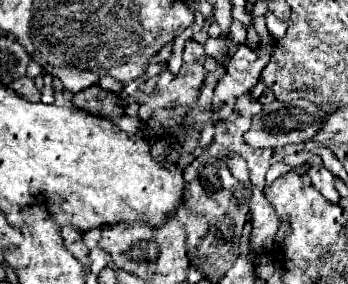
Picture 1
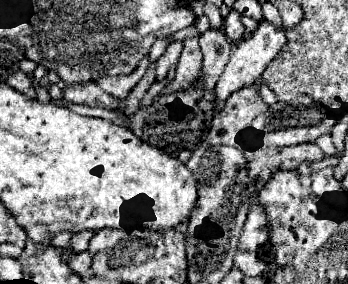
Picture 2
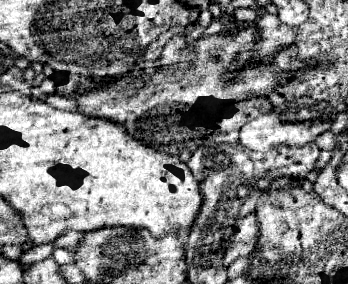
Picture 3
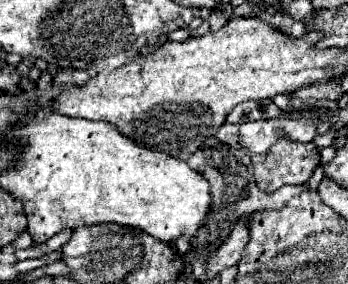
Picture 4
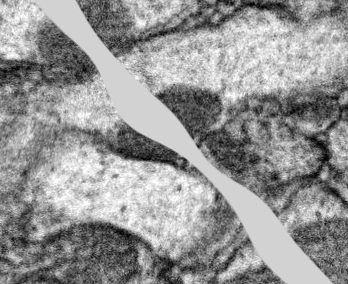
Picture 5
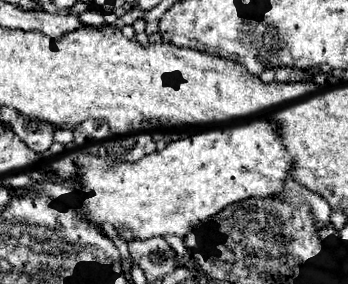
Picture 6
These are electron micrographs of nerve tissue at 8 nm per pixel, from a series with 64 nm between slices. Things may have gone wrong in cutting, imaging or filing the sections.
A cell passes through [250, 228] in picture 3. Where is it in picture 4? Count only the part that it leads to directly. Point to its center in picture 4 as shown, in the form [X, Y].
[232, 251]

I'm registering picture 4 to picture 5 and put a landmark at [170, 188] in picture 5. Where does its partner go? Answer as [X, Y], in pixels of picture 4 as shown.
[174, 184]

